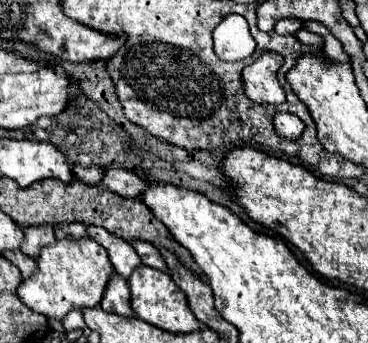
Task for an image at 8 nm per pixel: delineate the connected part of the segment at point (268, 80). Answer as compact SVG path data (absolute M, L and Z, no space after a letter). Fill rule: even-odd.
M262 53L252 65L242 71L244 89L254 103L280 105L284 103L284 91L276 79L282 65L282 57L276 53Z

